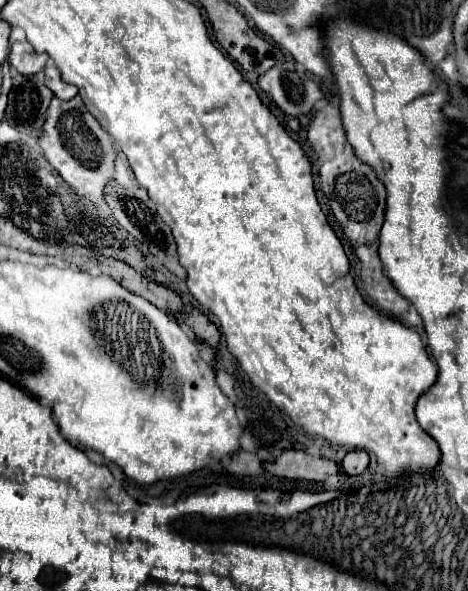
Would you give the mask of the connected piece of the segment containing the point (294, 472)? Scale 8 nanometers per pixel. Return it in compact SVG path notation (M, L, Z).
M283 450L281 456L263 466L267 472L291 480L325 480L339 470L335 462L321 456L309 456L303 450Z

